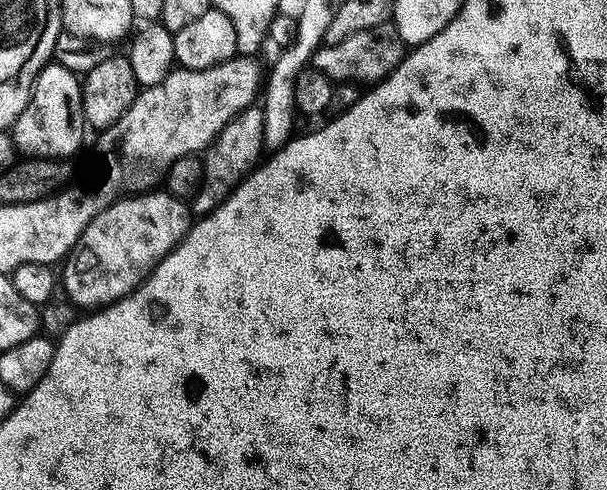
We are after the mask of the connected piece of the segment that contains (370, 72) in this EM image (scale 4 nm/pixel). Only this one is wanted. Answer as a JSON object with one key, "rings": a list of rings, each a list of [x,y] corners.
{"rings":[[[392,21],[379,24],[379,28],[367,28],[339,40],[339,44],[321,44],[311,58],[311,65],[319,68],[334,84],[356,84],[361,88],[372,88],[382,82],[388,74],[395,72],[405,58],[407,47]]]}

